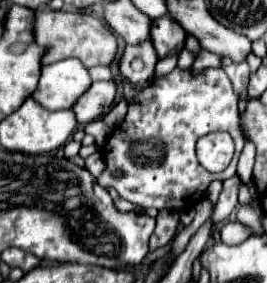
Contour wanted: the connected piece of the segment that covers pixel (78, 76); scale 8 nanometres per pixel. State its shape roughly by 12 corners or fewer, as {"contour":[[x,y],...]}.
{"contour":[[81,61],[41,69],[35,97],[49,111],[71,109],[91,77]]}

